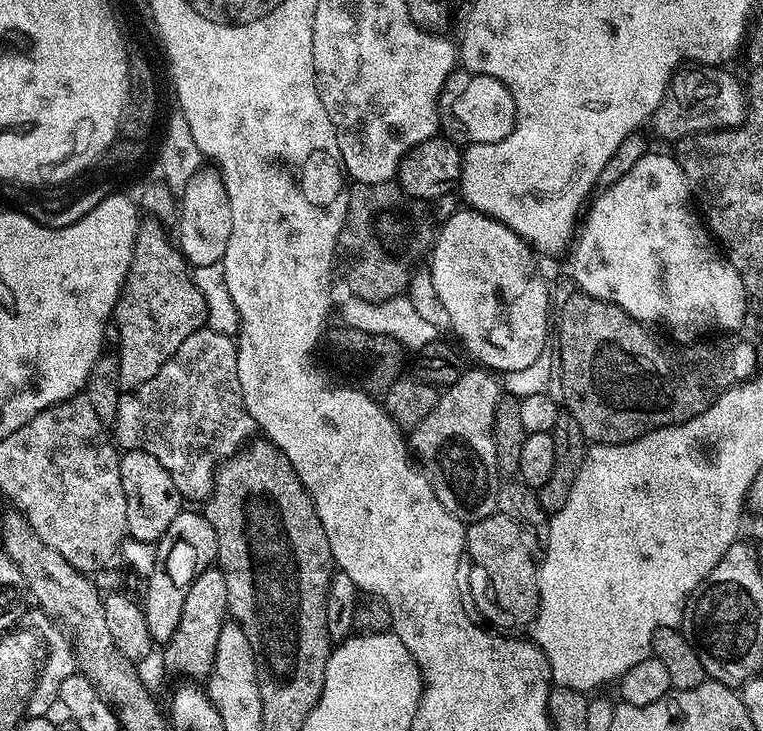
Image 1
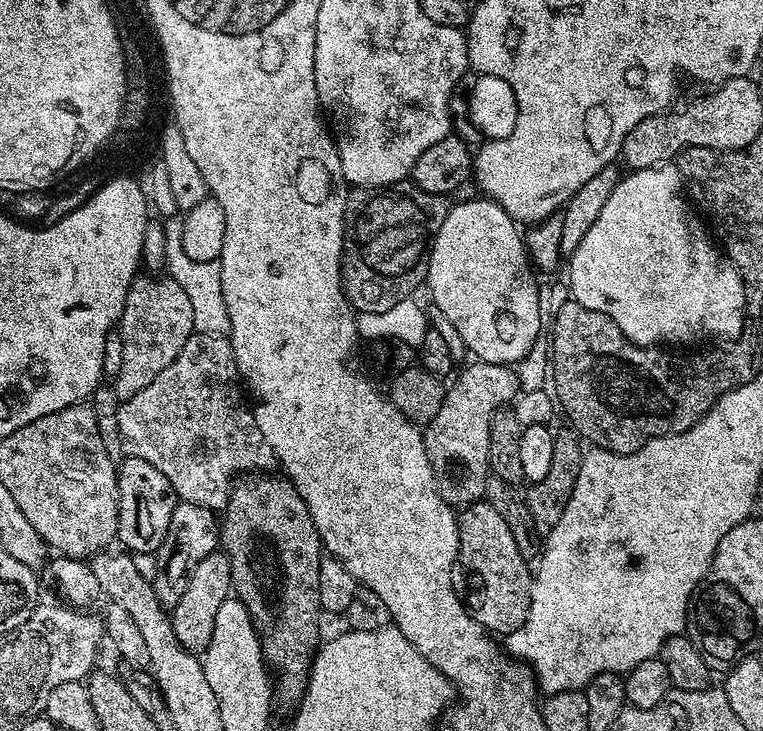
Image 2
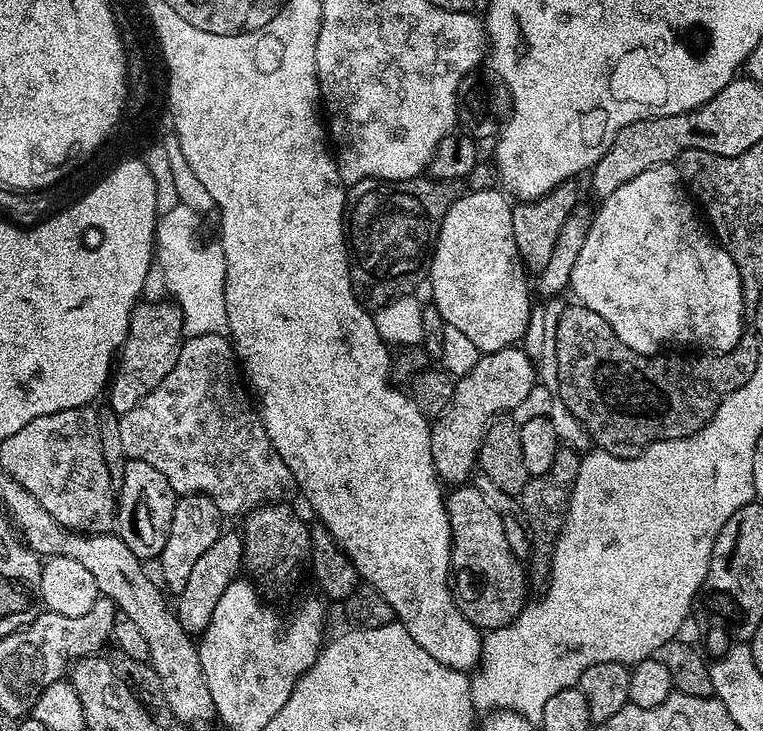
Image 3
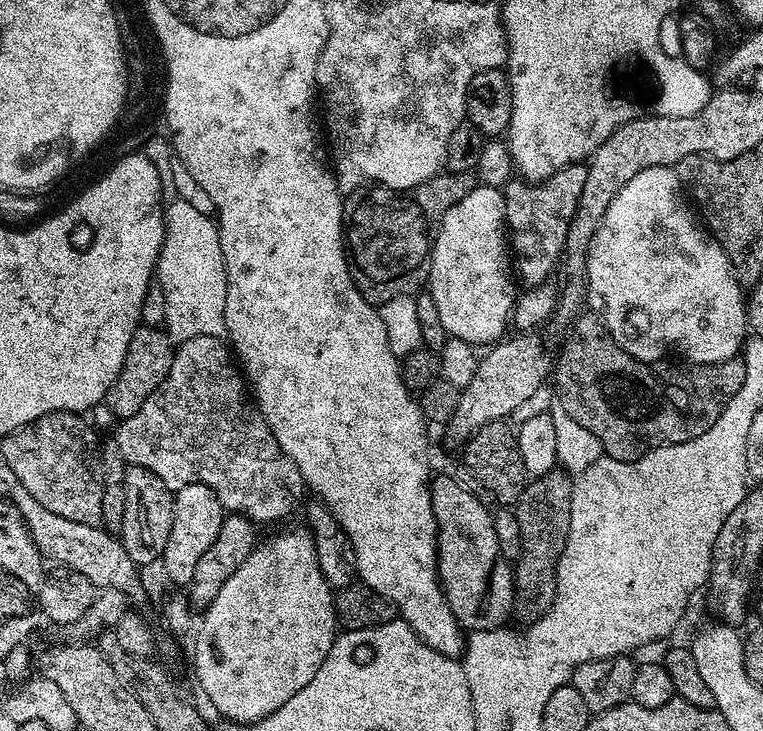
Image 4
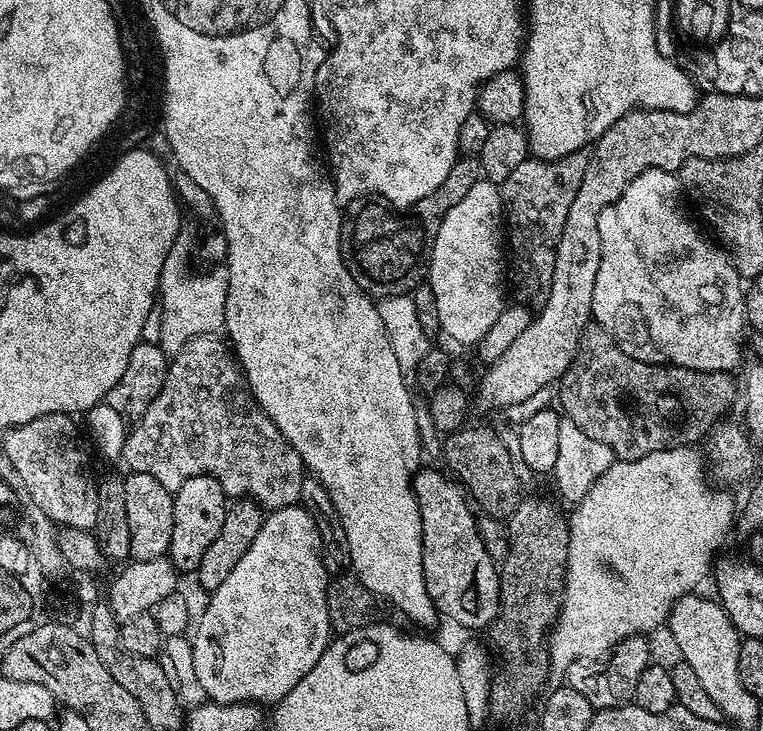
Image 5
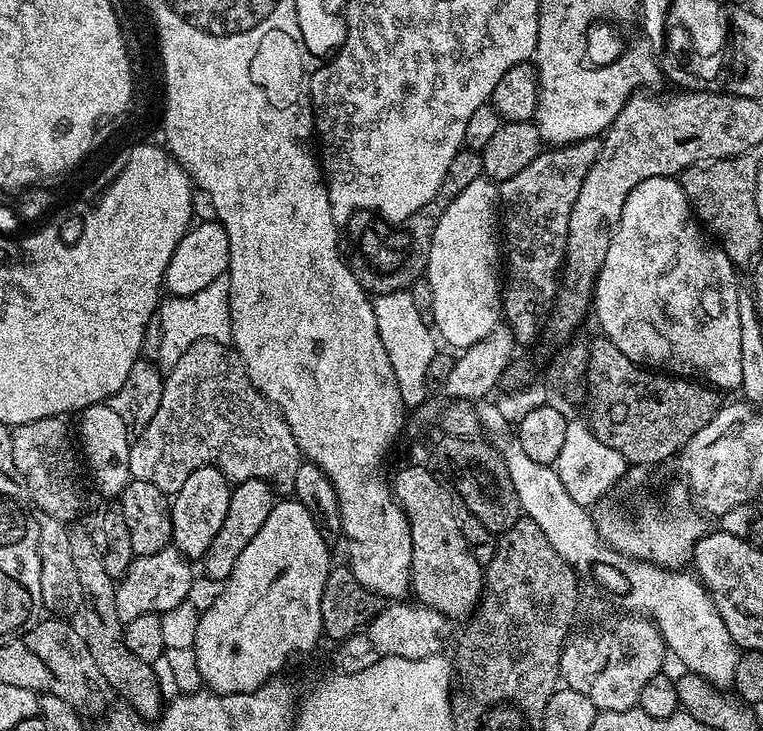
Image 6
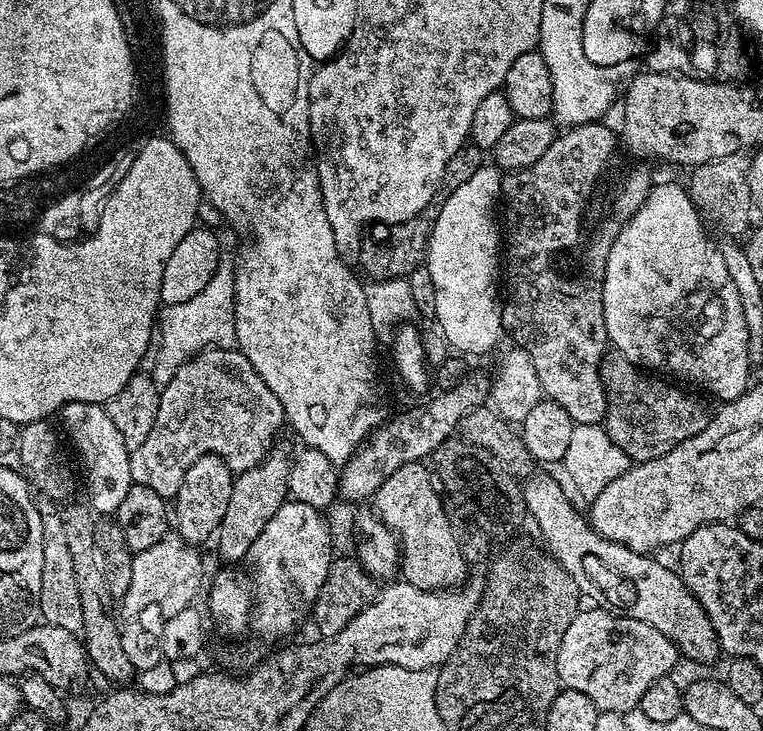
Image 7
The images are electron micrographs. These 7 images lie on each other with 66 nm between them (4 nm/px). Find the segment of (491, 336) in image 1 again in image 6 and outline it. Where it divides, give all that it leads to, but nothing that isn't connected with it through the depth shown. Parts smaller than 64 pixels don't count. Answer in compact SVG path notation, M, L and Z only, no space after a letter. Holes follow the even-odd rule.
M492 180L470 182L446 206L434 226L426 278L434 290L432 324L443 343L453 344L448 346L456 350L469 348L501 323L502 232L498 227L498 188Z

